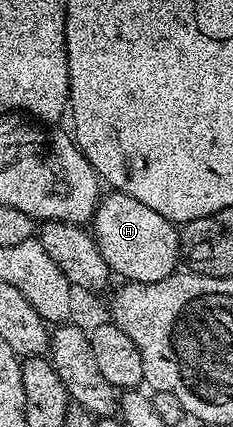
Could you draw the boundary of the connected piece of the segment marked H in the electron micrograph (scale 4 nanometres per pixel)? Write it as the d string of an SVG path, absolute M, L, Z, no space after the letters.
M113 190L107 193L99 199L94 212L92 235L111 273L115 277L123 276L123 281L136 284L160 282L171 276L180 264L179 229L174 221L164 218L164 214L156 214L156 210L144 206L144 202L136 202L136 198L128 194Z

